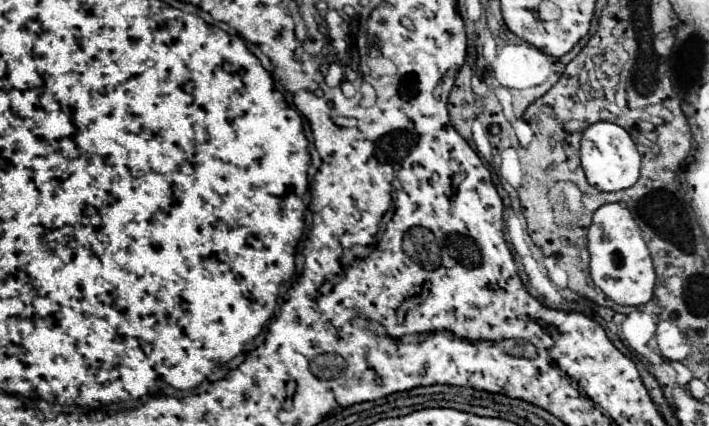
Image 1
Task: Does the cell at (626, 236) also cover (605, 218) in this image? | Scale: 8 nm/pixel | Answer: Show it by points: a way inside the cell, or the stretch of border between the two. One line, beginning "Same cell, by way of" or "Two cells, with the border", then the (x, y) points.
Same cell, by way of (618, 226)

